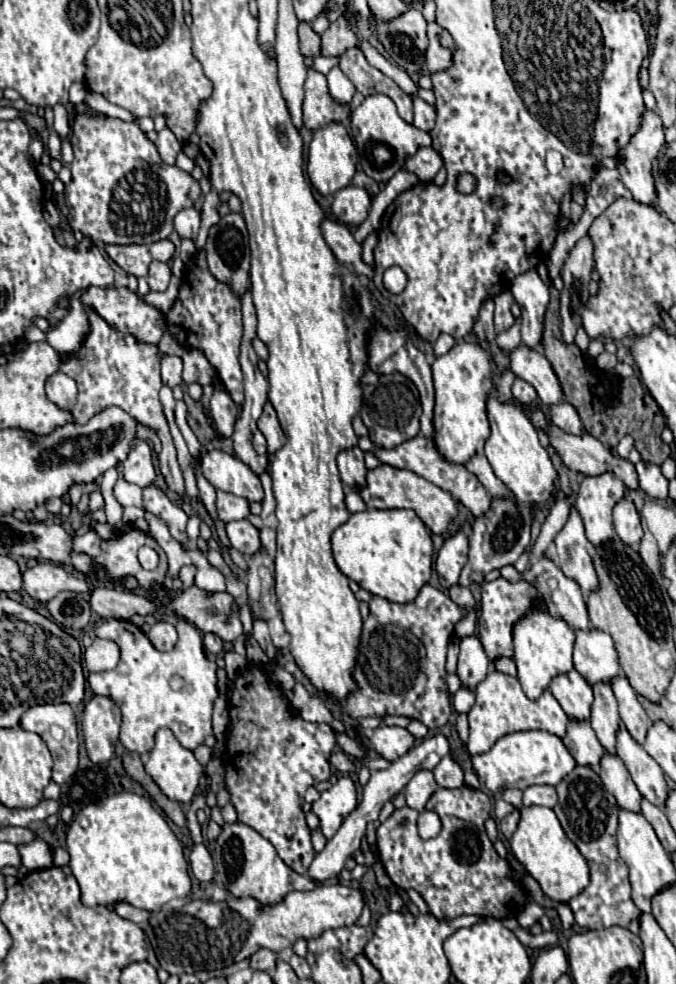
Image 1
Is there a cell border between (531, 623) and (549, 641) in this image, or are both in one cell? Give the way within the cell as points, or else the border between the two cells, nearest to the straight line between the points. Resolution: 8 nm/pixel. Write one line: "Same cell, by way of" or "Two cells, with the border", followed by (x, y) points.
Same cell, by way of (536, 636)

